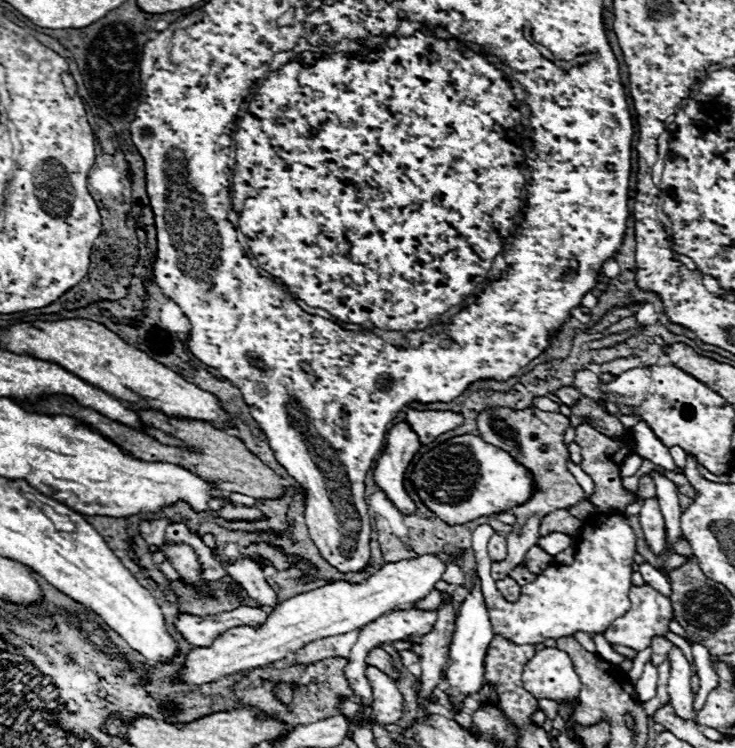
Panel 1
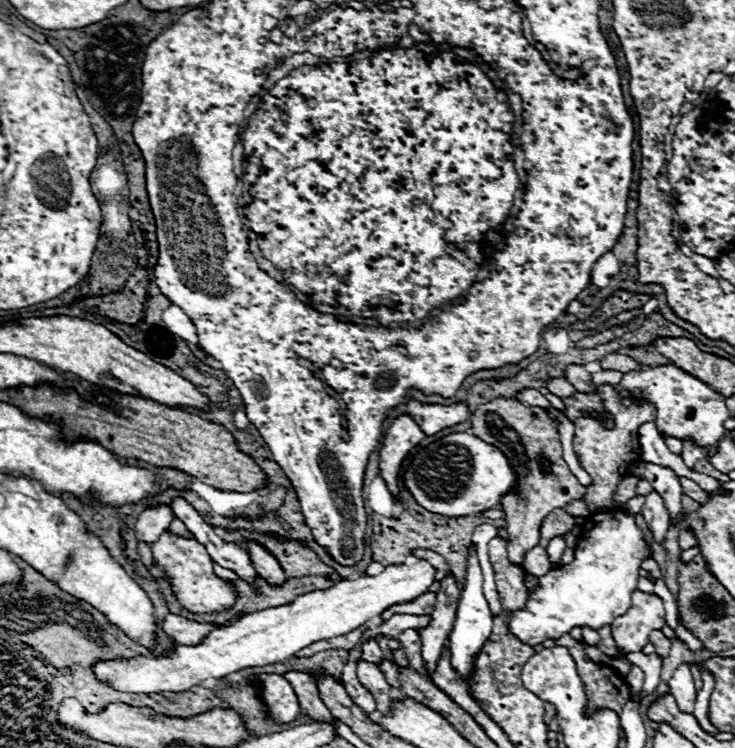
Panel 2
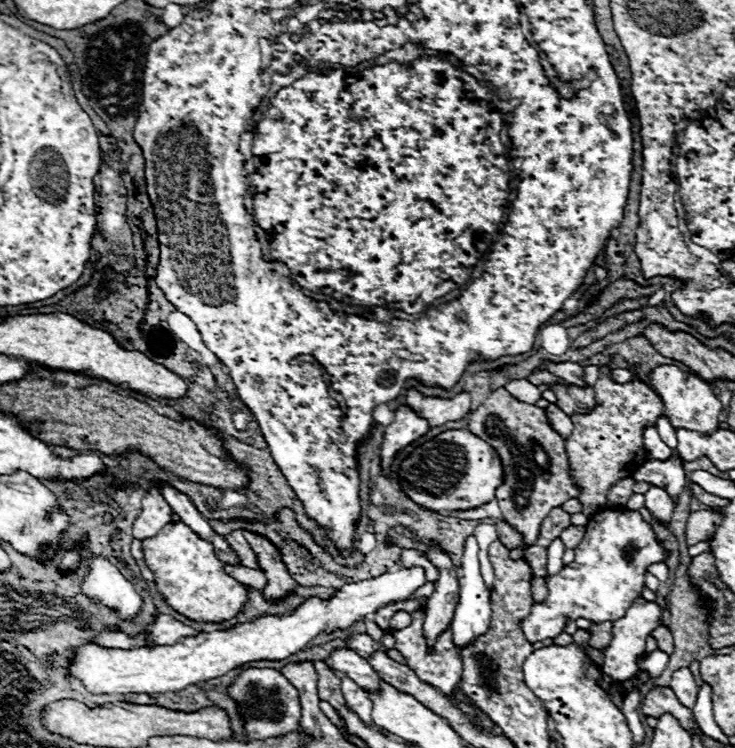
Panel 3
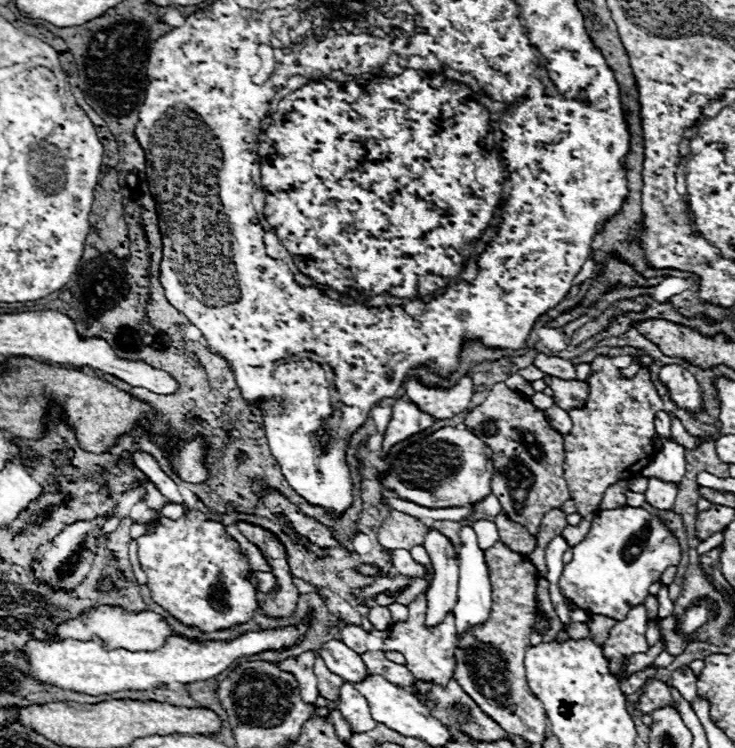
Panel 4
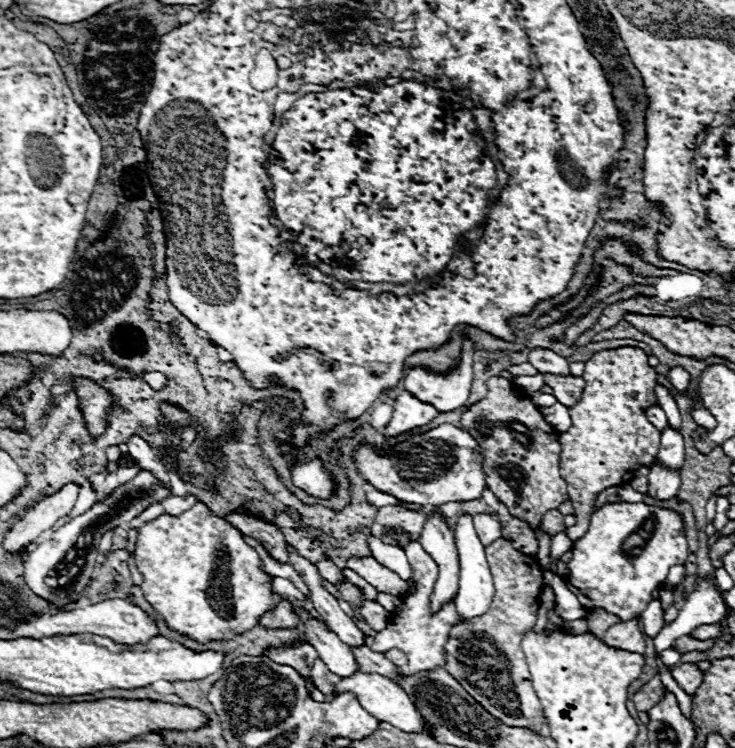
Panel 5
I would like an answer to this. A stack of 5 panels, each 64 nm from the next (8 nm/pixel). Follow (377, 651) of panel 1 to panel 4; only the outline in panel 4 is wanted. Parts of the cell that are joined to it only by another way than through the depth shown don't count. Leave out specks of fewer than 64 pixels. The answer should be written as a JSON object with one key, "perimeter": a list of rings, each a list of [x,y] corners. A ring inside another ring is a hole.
{"perimeter":[[[346,624],[346,626],[344,626],[344,630],[340,632],[340,636],[342,636],[342,642],[344,642],[348,648],[356,650],[358,654],[364,654],[364,652],[368,650],[368,648],[366,648],[368,632],[364,632],[360,626]]]}

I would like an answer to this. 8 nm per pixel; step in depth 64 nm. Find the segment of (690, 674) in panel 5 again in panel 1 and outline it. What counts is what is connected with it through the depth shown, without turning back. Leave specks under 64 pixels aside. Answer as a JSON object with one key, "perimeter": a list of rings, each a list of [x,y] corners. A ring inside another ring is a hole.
{"perimeter":[[[676,646],[668,652],[668,662],[670,662],[668,696],[670,696],[670,702],[672,702],[674,714],[678,718],[692,720],[694,718],[694,708],[692,708],[694,694],[690,690],[690,674],[692,674],[692,668],[690,668],[686,656],[682,654],[682,650],[676,648]]]}

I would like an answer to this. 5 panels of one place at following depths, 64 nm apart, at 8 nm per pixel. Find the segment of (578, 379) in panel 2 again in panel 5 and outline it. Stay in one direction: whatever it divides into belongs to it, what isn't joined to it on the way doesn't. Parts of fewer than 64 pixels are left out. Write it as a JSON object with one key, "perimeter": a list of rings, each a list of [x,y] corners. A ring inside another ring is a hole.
{"perimeter":[[[534,348],[530,352],[530,360],[528,360],[538,372],[542,374],[560,374],[560,376],[570,376],[570,368],[568,368],[568,360],[554,354],[552,350],[544,350],[544,348]]]}

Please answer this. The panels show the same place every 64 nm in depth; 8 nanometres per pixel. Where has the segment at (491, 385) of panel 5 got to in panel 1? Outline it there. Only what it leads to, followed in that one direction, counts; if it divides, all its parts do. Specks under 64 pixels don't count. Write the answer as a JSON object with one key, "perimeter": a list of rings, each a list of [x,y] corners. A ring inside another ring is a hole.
{"perimeter":[[[494,408],[494,410],[484,410],[478,414],[478,432],[480,436],[496,446],[512,454],[518,462],[522,462],[534,476],[538,492],[532,496],[530,502],[524,506],[518,506],[512,510],[512,514],[518,518],[518,522],[512,526],[512,534],[506,536],[508,540],[508,552],[502,562],[492,562],[492,578],[494,580],[504,580],[510,570],[520,566],[524,562],[524,556],[530,546],[536,544],[538,540],[538,526],[540,520],[560,508],[570,508],[576,506],[578,502],[584,500],[584,490],[578,486],[574,476],[568,470],[568,460],[570,452],[568,446],[564,444],[564,432],[570,428],[570,420],[562,414],[554,412],[542,412],[538,408],[528,408],[528,410],[510,410],[510,408]]]}

